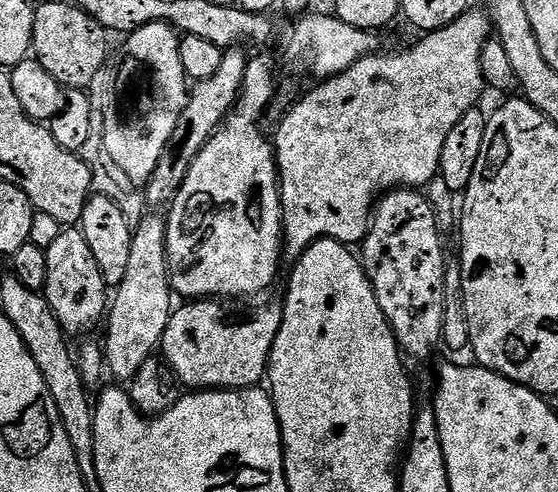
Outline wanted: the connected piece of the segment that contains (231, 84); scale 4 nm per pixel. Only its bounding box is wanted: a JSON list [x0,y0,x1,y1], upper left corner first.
[145,46,249,208]

